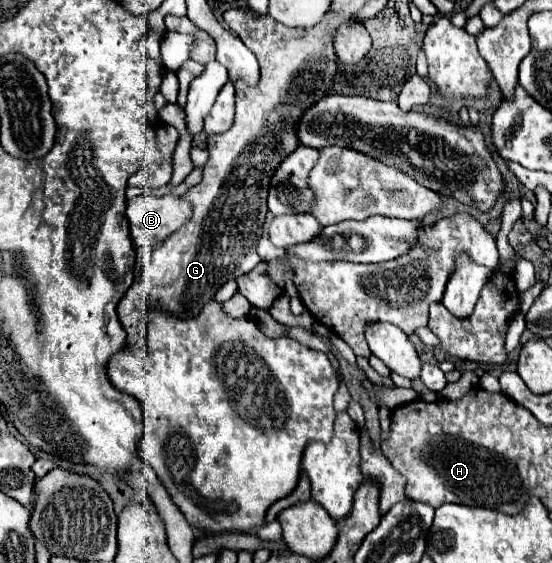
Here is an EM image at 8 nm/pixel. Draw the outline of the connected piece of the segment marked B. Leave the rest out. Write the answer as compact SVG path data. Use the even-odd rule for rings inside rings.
M139 195L127 203L131 239L137 247L159 245L191 217L191 203L177 195Z

